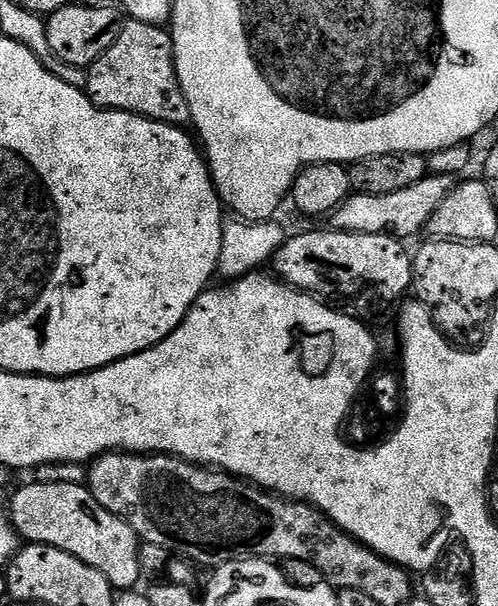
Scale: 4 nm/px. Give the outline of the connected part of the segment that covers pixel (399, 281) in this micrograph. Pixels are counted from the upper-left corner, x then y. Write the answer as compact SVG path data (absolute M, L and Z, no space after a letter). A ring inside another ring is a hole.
M325 227L325 229L320 229L317 233L300 233L297 237L289 236L285 240L284 246L276 252L274 258L274 266L276 265L276 270L274 270L275 276L279 280L283 281L284 284L292 286L294 289L299 289L305 293L311 293L313 295L319 295L324 299L332 299L328 297L352 297L355 293L360 293L363 289L368 289L373 285L376 289L384 289L383 296L389 301L400 301L403 298L404 292L409 292L412 289L412 259L413 254L408 253L408 249L403 240L399 237L391 237L385 233L337 233L335 229L331 227Z

